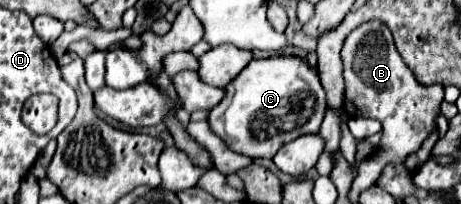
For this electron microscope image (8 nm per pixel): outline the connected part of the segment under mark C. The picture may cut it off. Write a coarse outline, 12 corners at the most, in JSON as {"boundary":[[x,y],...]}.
{"boundary":[[253,59],[207,123],[271,159],[319,133],[325,91],[303,59]]}

